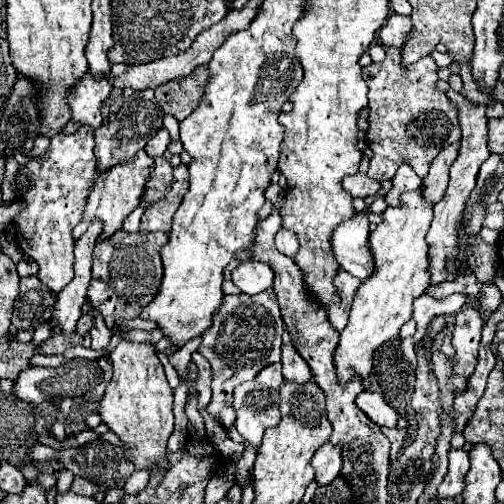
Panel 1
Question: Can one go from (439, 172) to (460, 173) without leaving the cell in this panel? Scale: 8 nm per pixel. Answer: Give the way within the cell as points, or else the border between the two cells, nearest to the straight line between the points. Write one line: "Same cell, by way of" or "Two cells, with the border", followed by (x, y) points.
Two cells, with the border (433, 205), (438, 204), (444, 198), (447, 191), (450, 180), (450, 167), (459, 155), (459, 143)

